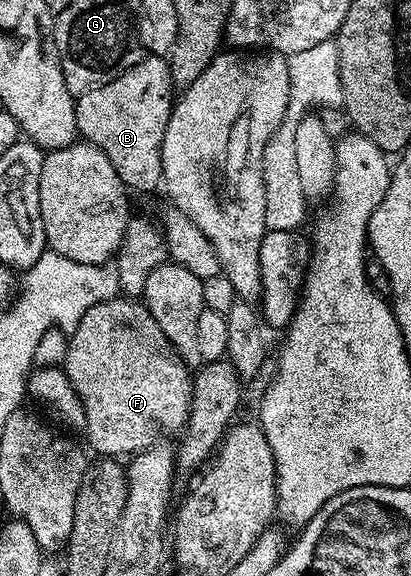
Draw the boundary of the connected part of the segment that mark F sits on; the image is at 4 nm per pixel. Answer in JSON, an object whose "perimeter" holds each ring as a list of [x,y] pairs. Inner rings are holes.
{"perimeter":[[[119,297],[117,299],[109,299],[103,303],[97,303],[88,308],[84,313],[84,317],[77,319],[73,327],[74,332],[70,335],[70,344],[66,347],[64,370],[66,376],[70,379],[70,384],[77,391],[78,398],[82,401],[84,417],[86,418],[84,424],[86,439],[98,450],[97,454],[102,457],[123,457],[122,455],[130,457],[137,452],[146,450],[148,447],[155,446],[159,442],[158,434],[161,431],[166,435],[177,436],[182,428],[186,426],[188,413],[190,412],[190,403],[194,400],[192,371],[188,364],[178,356],[178,350],[168,341],[168,337],[164,337],[164,332],[160,329],[156,317],[152,317],[152,313],[146,308],[145,302],[139,301],[134,297]]]}

